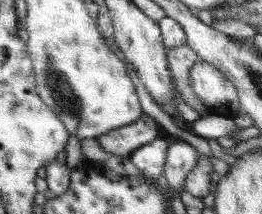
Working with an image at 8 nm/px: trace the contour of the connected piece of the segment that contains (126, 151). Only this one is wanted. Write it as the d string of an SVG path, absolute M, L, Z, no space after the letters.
M143 112L136 122L101 134L95 139L98 140L102 150L128 157L138 147L156 139L159 127L160 125L152 117Z

